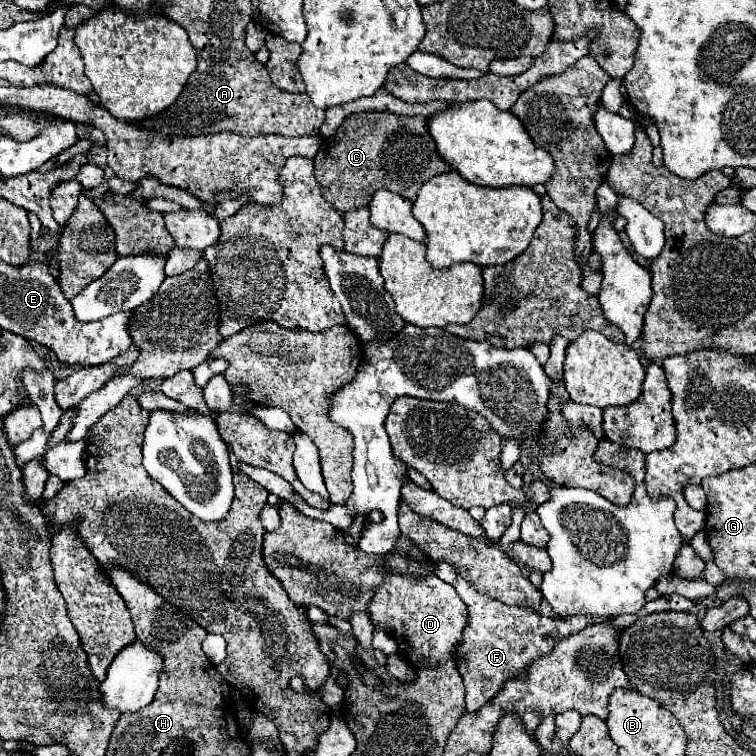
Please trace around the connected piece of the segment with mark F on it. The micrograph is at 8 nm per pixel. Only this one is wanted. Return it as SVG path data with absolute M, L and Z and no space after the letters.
M435 562L435 574L443 582L451 584L457 590L459 598L467 604L467 626L463 630L463 640L461 644L457 644L453 654L457 670L465 684L467 712L479 710L501 690L507 678L521 676L535 658L549 654L559 640L591 624L611 620L611 616L603 618L603 616L587 616L587 614L555 620L555 618L541 616L535 610L527 610L521 606L507 606L495 598L489 598L487 594L477 592L475 586L469 584L465 578L461 578L457 568L447 562Z

